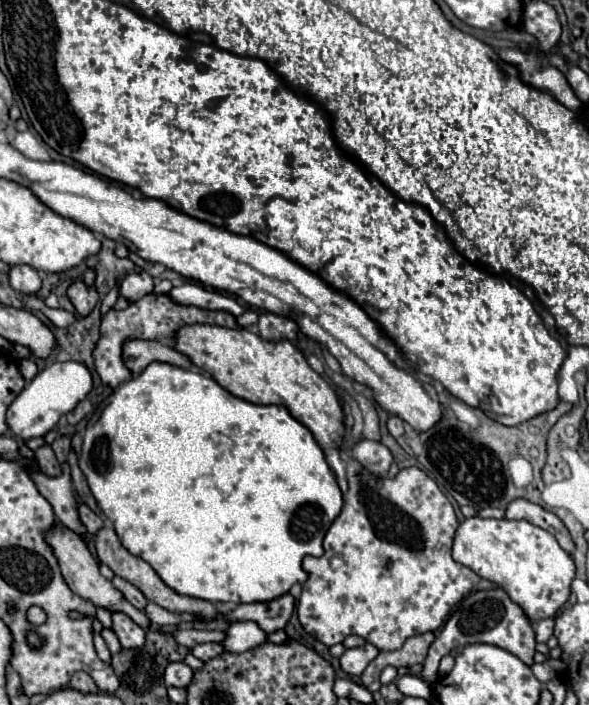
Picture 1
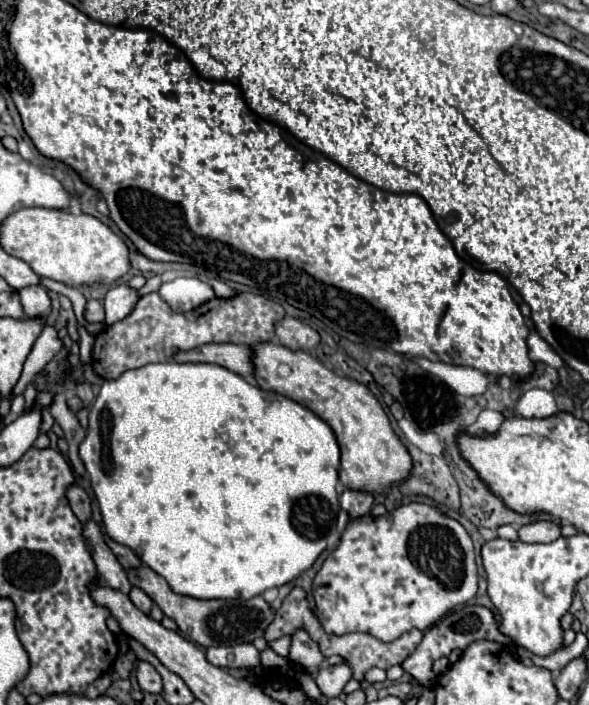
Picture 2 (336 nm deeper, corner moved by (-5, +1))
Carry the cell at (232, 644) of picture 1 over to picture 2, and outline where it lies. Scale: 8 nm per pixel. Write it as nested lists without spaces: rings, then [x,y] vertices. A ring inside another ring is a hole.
[[[282,636],[282,638],[274,640],[274,642],[270,642],[270,648],[272,648],[274,652],[278,652],[280,656],[288,656],[290,642],[292,642],[292,638],[290,638],[290,636]]]

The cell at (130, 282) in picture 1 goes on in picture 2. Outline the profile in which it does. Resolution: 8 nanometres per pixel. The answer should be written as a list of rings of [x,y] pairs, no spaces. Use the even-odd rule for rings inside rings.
[[[126,284],[110,288],[104,298],[104,312],[106,312],[108,326],[126,318],[132,312],[136,300],[138,300],[138,292]]]

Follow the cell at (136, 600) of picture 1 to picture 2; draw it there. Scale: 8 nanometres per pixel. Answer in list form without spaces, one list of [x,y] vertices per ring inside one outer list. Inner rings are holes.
[[[132,588],[132,592],[130,592],[128,596],[130,596],[132,604],[134,604],[138,610],[142,610],[146,616],[150,616],[150,618],[154,618],[154,620],[162,620],[162,618],[164,618],[162,610],[150,600],[148,594],[142,592],[140,588]]]

